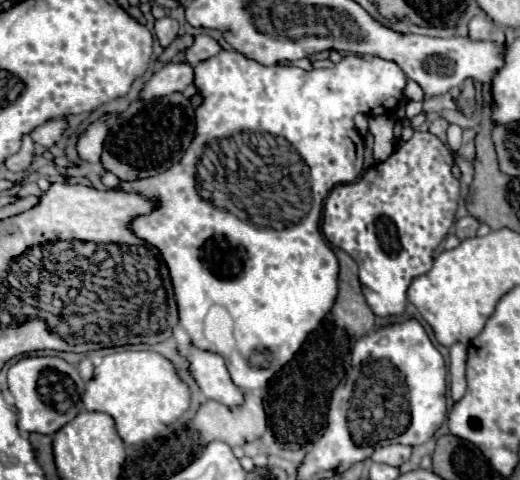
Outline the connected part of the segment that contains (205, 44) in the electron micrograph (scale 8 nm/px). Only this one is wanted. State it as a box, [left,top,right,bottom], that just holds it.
[186,34,222,64]

